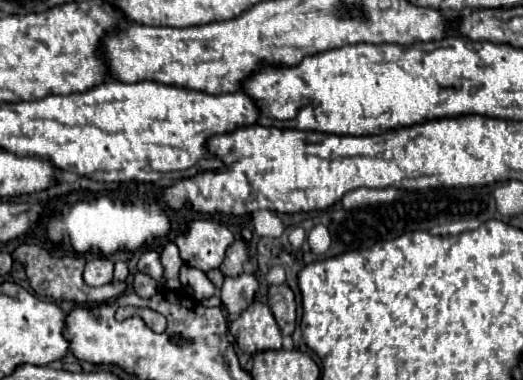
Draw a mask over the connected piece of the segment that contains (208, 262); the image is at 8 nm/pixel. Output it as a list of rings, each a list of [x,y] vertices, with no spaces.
[[[199,219],[189,223],[187,229],[175,235],[173,241],[179,247],[185,265],[207,273],[223,263],[225,251],[233,245],[235,237],[221,223]]]

